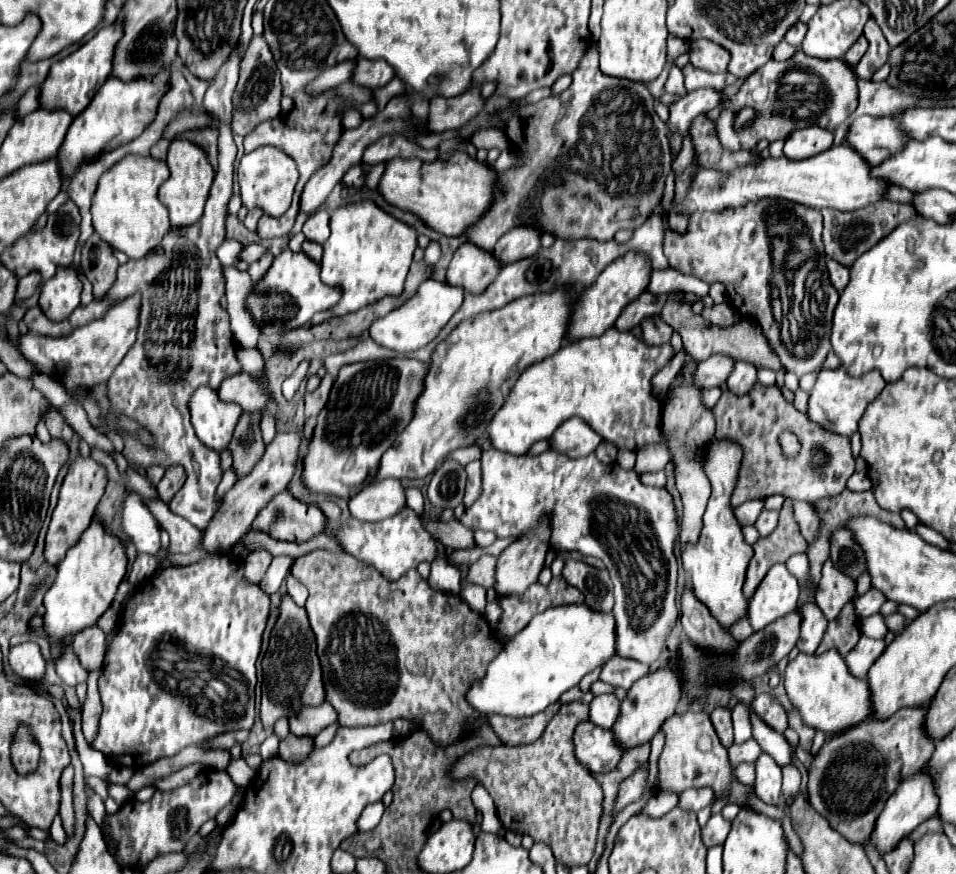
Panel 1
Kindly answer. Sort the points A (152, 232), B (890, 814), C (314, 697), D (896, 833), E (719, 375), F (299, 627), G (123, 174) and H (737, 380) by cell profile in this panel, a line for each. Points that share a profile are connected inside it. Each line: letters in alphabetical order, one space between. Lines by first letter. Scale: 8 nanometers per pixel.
A G
B D
C F
E
H

